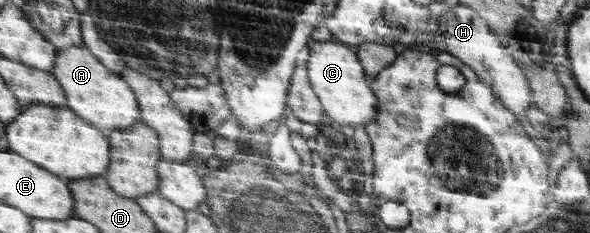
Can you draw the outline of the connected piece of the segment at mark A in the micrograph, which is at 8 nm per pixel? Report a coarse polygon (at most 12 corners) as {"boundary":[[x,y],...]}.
{"boundary":[[87,47],[53,72],[77,116],[108,134],[141,121],[137,96]]}

